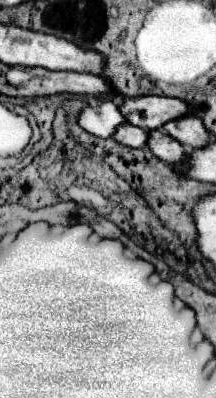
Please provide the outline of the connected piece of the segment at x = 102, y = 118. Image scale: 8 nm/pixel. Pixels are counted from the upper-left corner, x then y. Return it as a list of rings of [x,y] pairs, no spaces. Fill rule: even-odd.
[[[103,100],[99,106],[87,106],[79,116],[79,124],[99,138],[113,138],[113,132],[117,132],[117,128],[125,122],[127,120],[121,116],[115,100]]]

